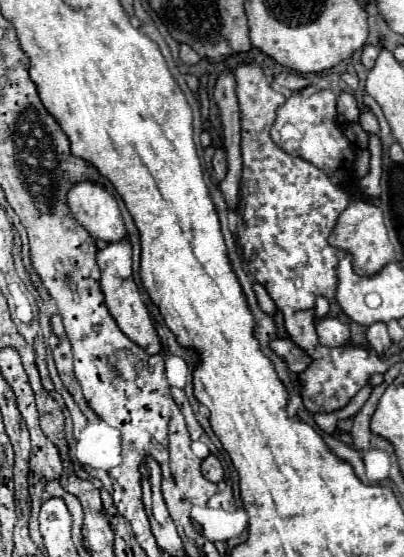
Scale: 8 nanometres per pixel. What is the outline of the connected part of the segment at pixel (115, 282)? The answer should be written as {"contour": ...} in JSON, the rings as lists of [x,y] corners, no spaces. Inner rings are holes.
{"contour":[[[127,238],[121,242],[107,244],[103,250],[97,254],[97,262],[101,268],[101,288],[105,294],[105,304],[109,306],[109,312],[113,314],[117,326],[123,330],[123,334],[133,340],[137,346],[141,346],[147,354],[159,354],[161,352],[161,342],[155,332],[155,326],[149,318],[149,312],[139,296],[137,284],[133,282],[133,270],[131,270],[131,244]]]}

